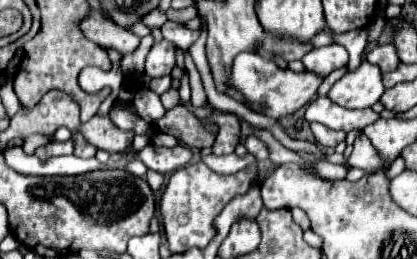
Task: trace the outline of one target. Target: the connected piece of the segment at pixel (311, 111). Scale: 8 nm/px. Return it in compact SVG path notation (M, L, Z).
M317 97L306 108L305 120L320 122L332 130L364 130L368 124L374 124L380 114L372 108L366 110L346 110L336 106L328 97Z

